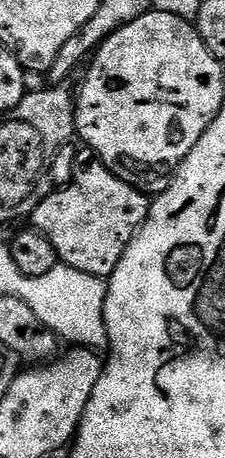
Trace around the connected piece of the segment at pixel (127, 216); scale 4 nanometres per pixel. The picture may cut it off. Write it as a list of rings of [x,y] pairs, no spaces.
[[[103,163],[88,164],[73,175],[71,184],[57,187],[43,197],[32,212],[30,224],[45,236],[67,267],[97,278],[107,278],[118,266],[128,244],[148,216],[149,197],[131,188]]]

